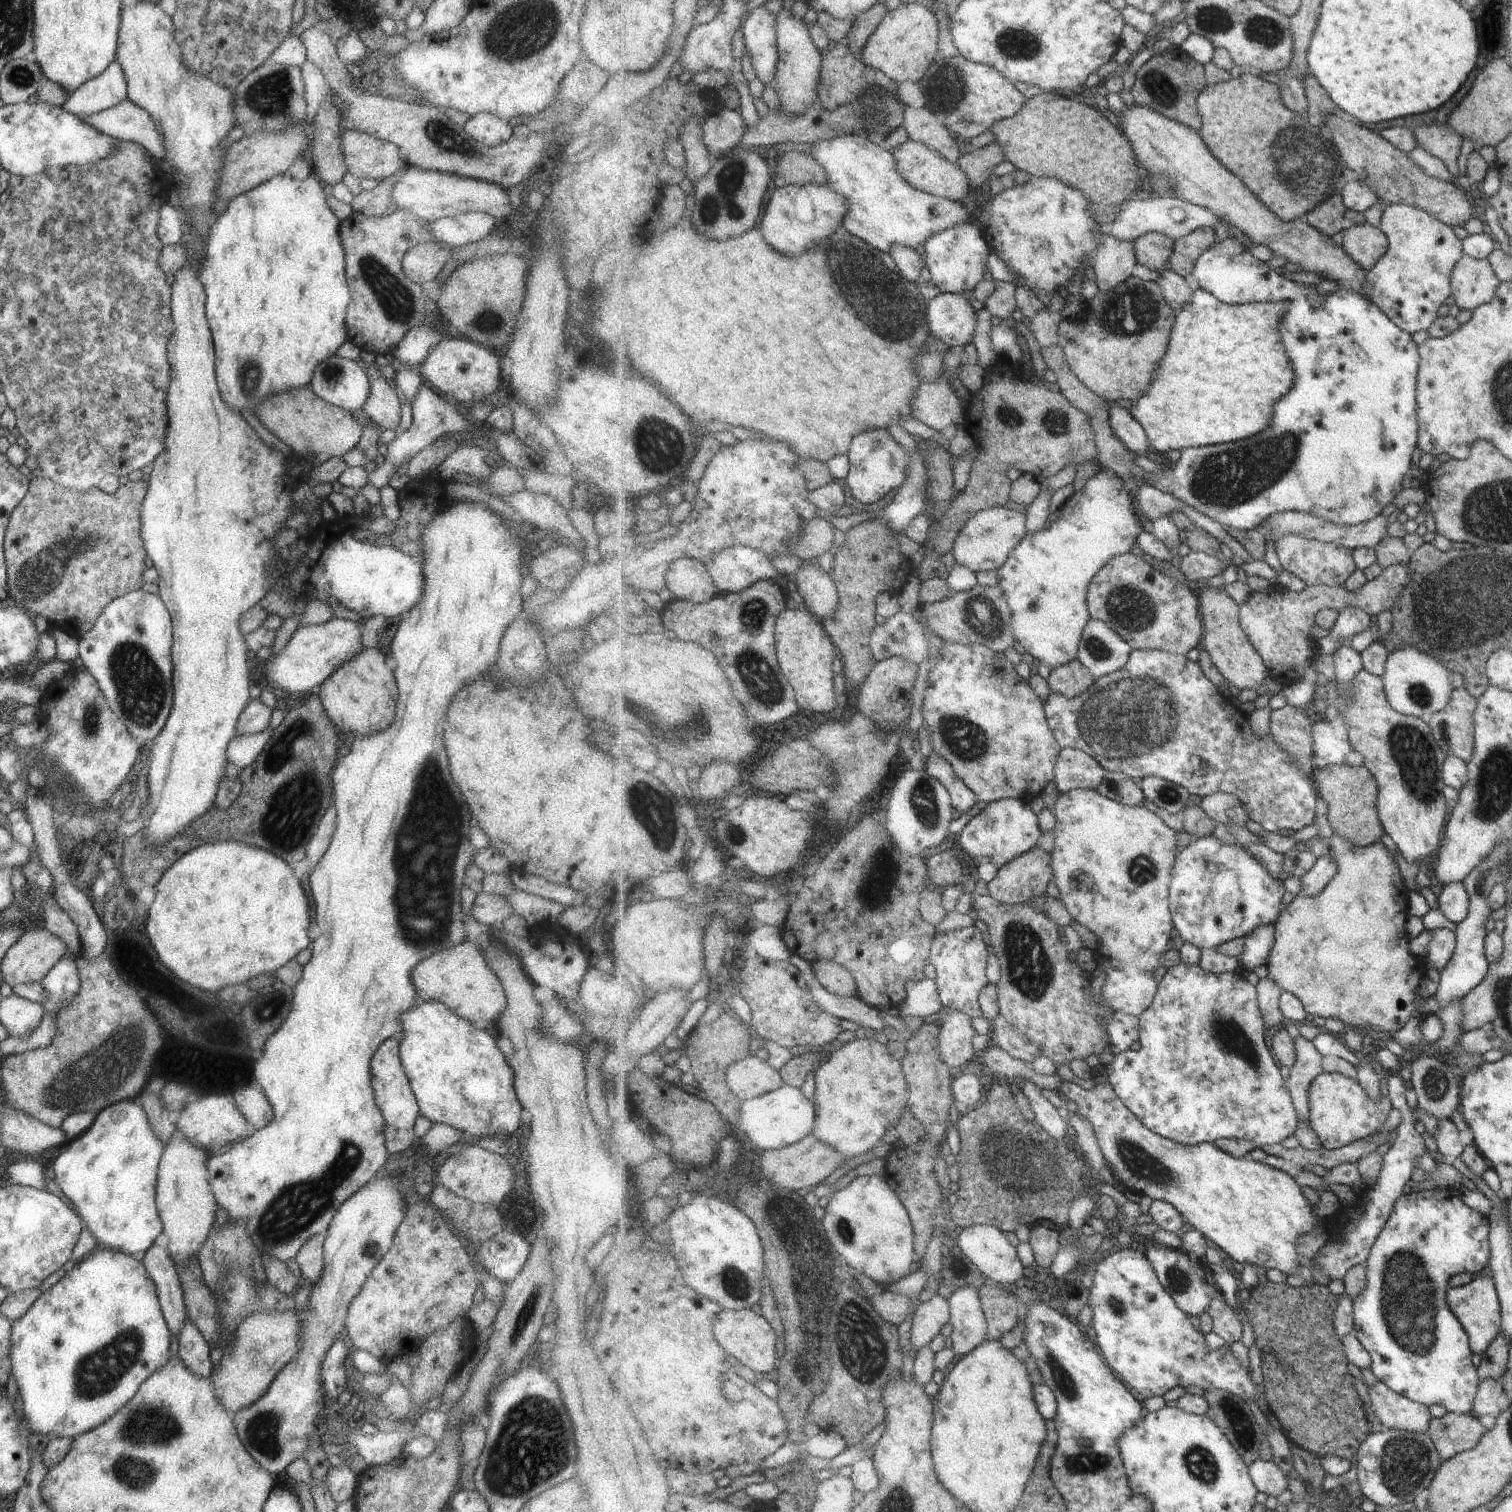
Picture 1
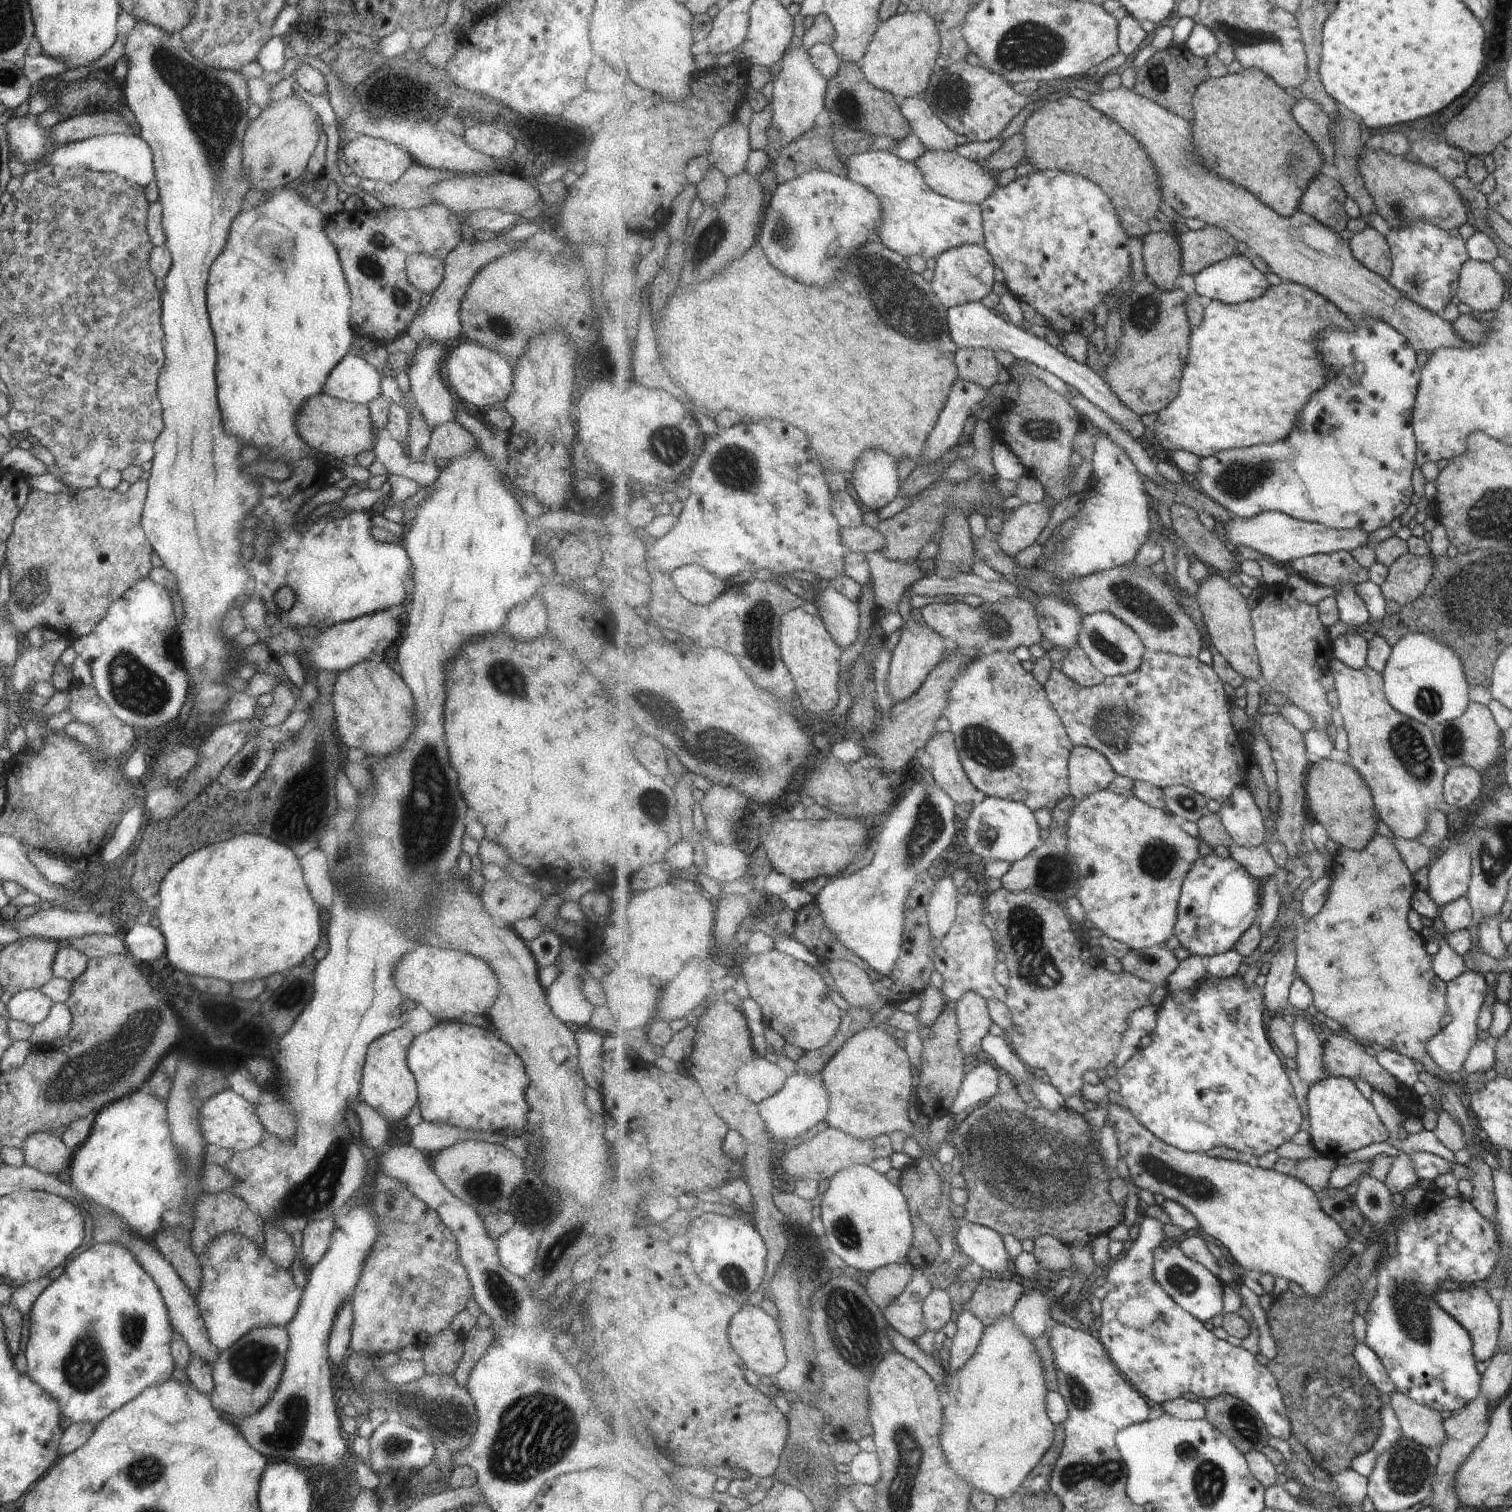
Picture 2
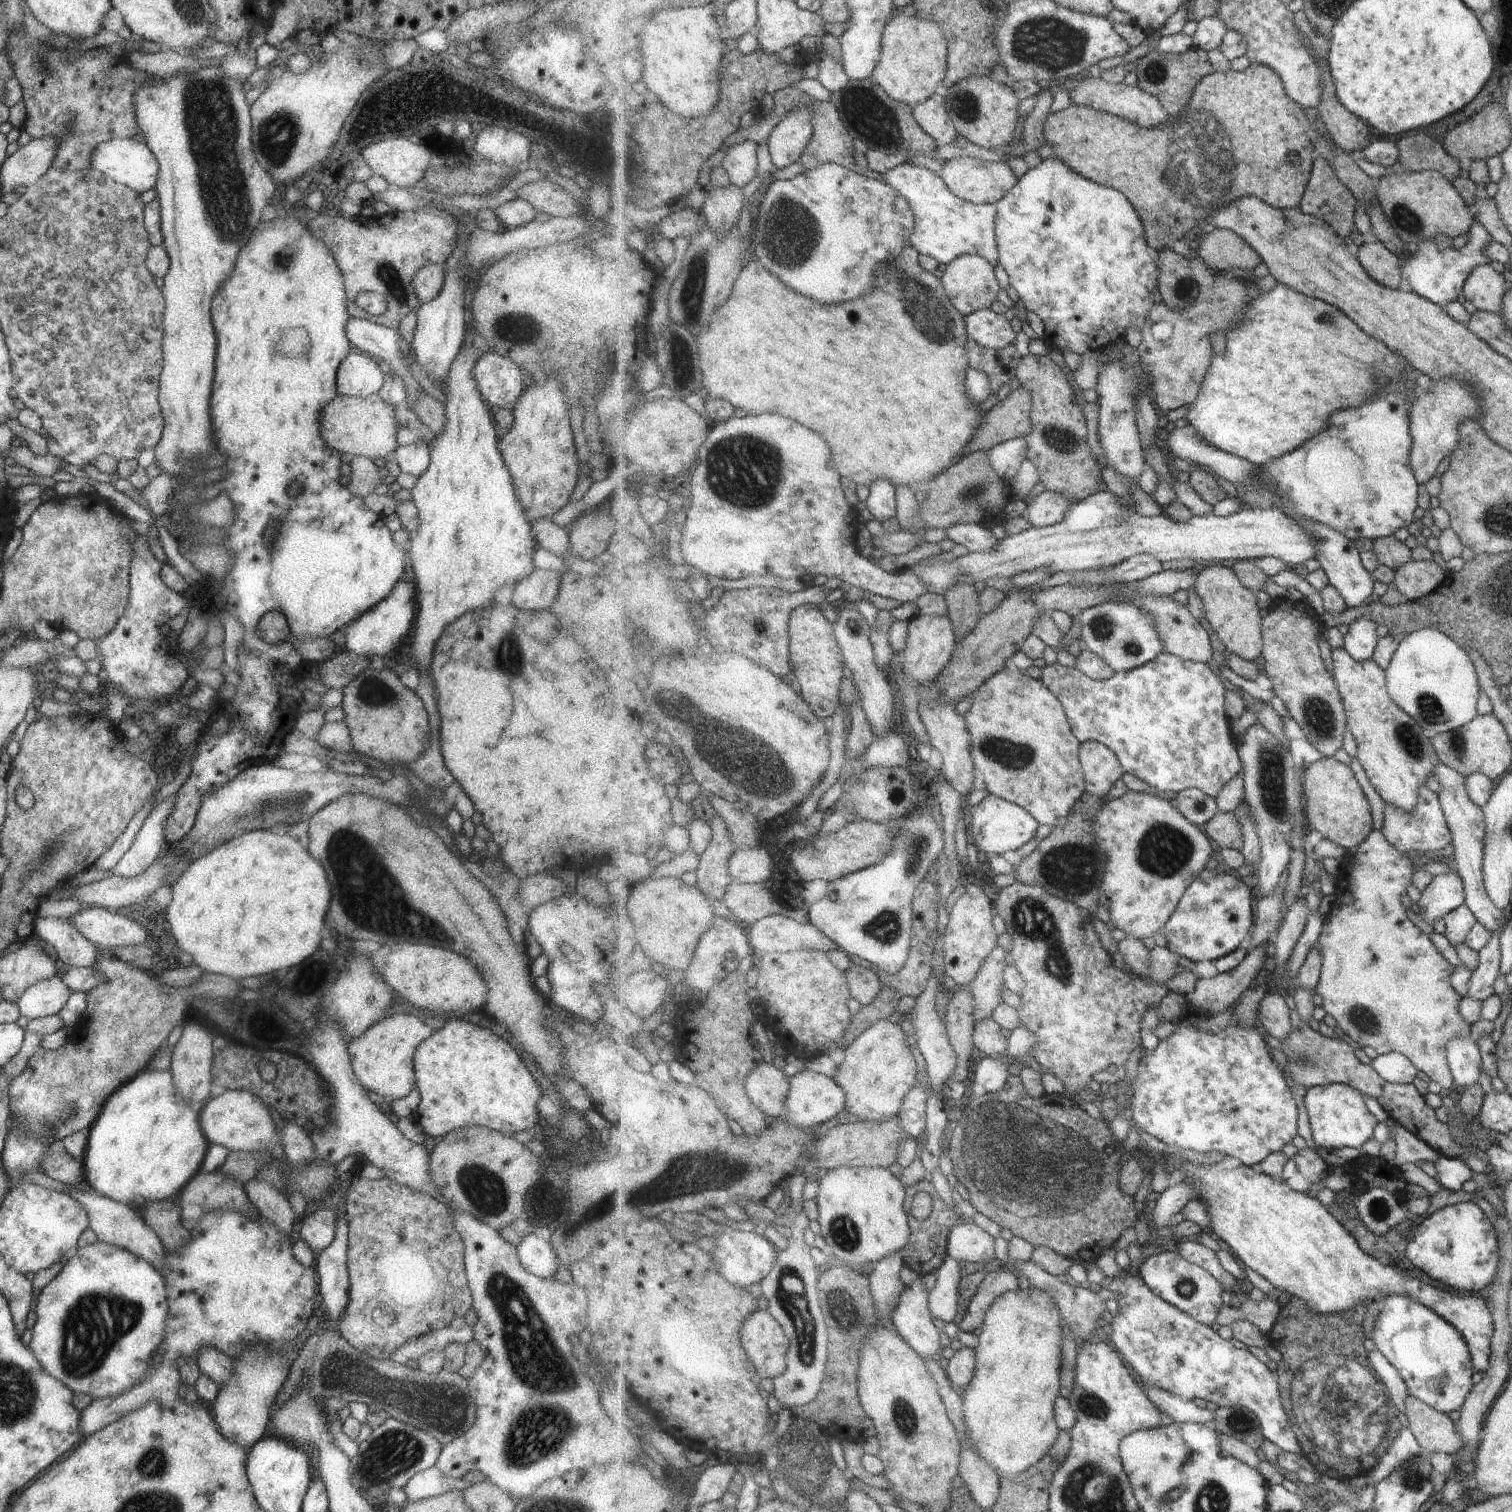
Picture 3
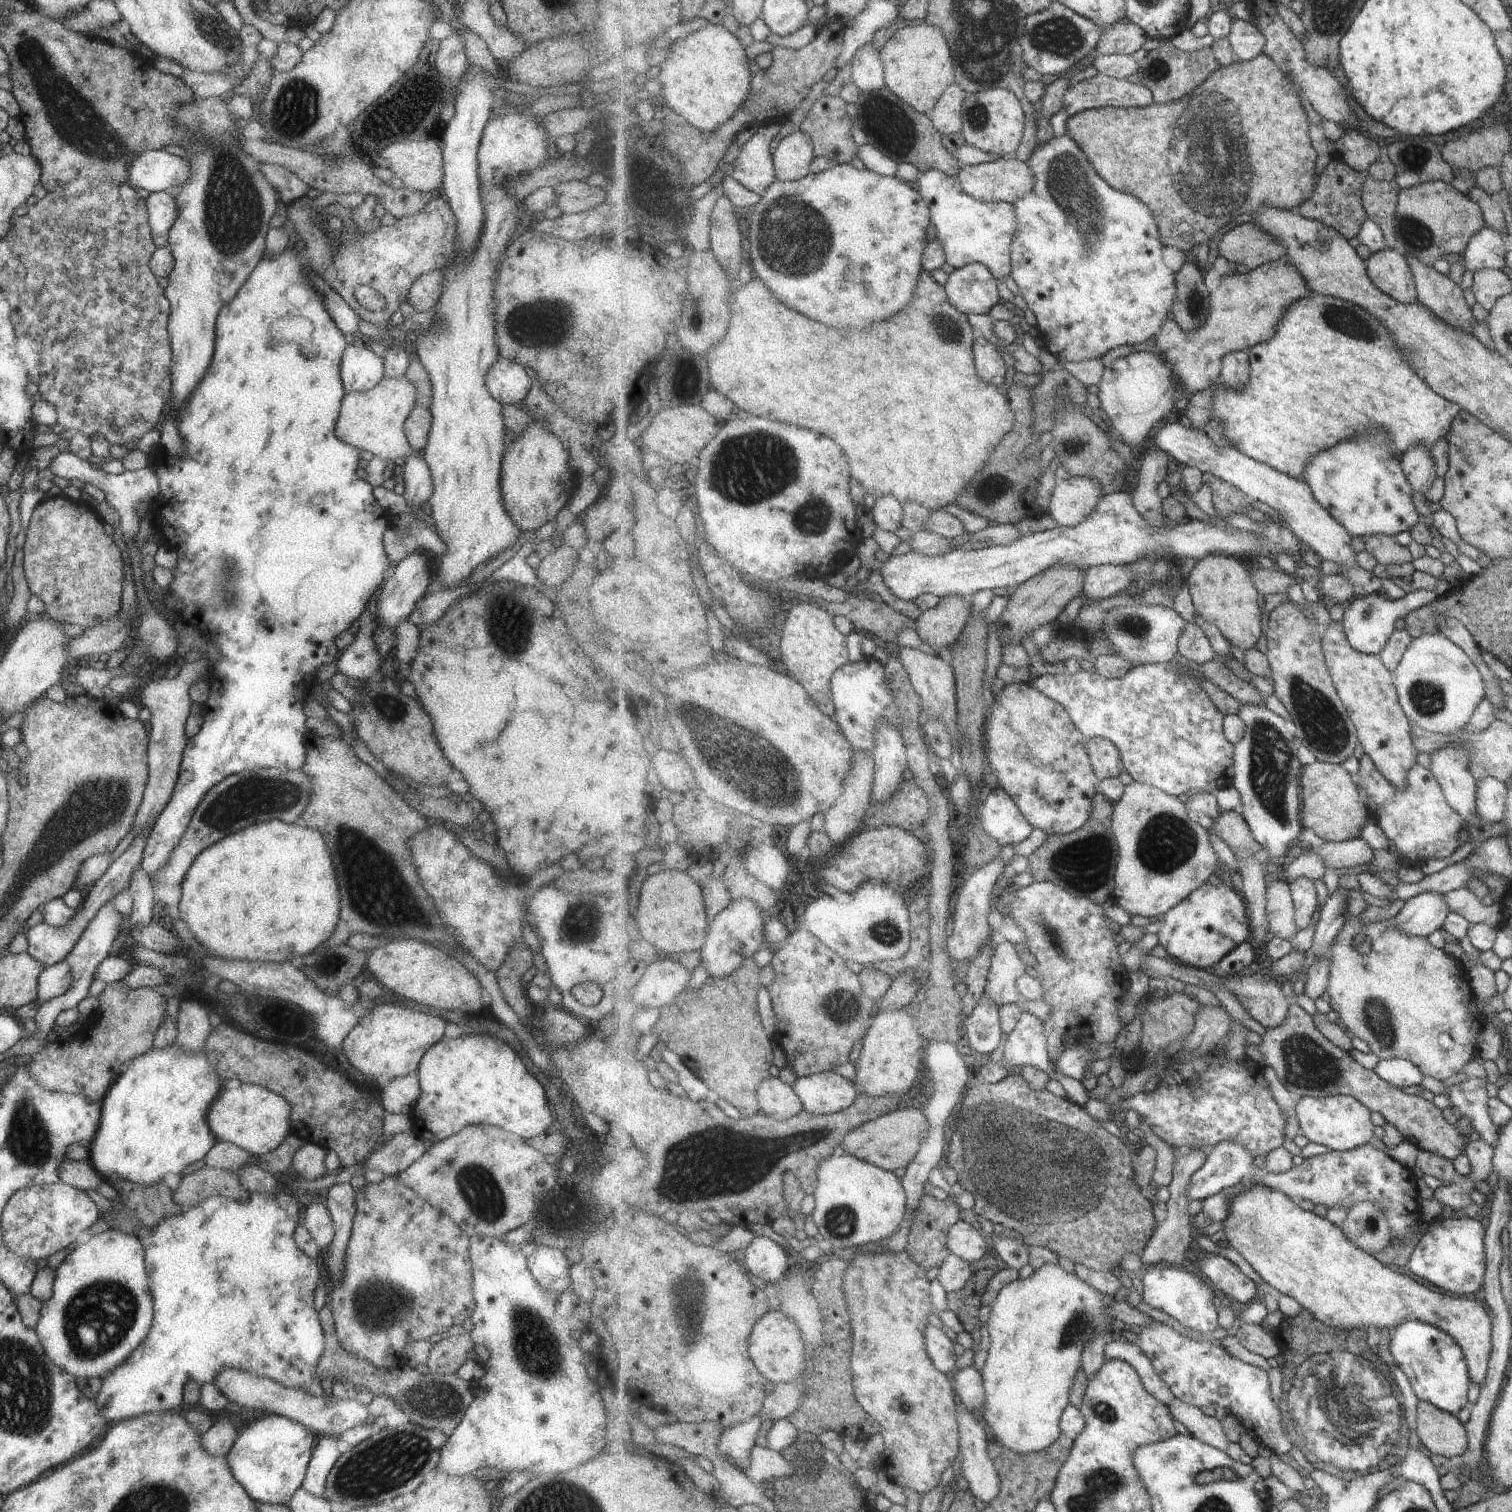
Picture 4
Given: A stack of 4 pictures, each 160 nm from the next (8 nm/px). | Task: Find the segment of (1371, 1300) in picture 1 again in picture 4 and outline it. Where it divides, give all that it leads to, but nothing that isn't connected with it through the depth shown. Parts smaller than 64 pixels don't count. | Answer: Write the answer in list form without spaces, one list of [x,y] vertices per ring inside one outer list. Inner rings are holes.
[[[1473,1217],[1441,1219],[1428,1225],[1407,1260],[1409,1272],[1453,1294],[1471,1294],[1482,1286],[1485,1272],[1485,1229]],[[1407,1318],[1407,1322],[1399,1324],[1390,1331],[1390,1354],[1396,1366],[1407,1376],[1409,1388],[1418,1401],[1430,1403],[1449,1415],[1455,1415],[1463,1408],[1467,1400],[1467,1370],[1462,1348],[1458,1346],[1446,1331],[1430,1323],[1419,1322],[1415,1318]]]

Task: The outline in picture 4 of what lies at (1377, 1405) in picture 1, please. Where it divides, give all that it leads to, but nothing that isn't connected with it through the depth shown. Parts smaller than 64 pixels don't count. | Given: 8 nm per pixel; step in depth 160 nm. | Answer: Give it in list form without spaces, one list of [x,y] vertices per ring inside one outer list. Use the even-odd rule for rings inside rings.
[[[1418,1401],[1415,1410],[1415,1431],[1419,1442],[1433,1455],[1458,1460],[1469,1445],[1465,1428],[1458,1419],[1427,1402]]]

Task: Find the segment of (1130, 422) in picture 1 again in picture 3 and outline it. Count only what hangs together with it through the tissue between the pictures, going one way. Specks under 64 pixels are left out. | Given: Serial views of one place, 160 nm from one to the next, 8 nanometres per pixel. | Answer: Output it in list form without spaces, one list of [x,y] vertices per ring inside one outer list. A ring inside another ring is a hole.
[[[981,309],[967,315],[966,329],[971,339],[991,350],[1004,349],[1017,338],[1011,322],[991,309]]]

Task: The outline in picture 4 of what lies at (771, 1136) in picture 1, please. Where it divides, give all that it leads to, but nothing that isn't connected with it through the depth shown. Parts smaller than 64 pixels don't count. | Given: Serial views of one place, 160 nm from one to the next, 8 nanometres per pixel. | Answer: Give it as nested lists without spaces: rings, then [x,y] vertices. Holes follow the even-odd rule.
[[[833,1071],[797,1078],[793,1088],[798,1092],[805,1110],[815,1115],[827,1115],[848,1110],[860,1095],[853,1081]]]

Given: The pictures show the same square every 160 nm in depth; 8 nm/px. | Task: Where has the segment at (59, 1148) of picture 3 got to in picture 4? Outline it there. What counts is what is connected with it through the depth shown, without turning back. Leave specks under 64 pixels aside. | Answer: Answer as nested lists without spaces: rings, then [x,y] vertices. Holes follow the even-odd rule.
[[[62,1159],[58,1167],[58,1181],[81,1191],[93,1190],[102,1178],[93,1170],[88,1159]]]

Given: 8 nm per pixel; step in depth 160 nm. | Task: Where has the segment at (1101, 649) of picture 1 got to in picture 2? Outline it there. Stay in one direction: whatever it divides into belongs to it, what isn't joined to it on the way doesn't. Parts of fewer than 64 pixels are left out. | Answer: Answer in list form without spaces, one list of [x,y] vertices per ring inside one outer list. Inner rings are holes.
[[[1105,611],[1083,617],[1078,644],[1090,656],[1097,670],[1106,677],[1135,672],[1142,665],[1144,654],[1148,650],[1141,637],[1128,624],[1112,612]]]

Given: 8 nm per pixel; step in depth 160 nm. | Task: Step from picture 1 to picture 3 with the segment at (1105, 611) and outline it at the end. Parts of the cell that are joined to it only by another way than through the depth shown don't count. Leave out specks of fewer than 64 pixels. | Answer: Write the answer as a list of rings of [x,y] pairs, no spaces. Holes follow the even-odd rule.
[[[965,523],[951,525],[945,529],[948,538],[957,546],[963,545],[968,552],[985,552],[997,544],[998,539],[980,523]],[[1170,594],[1161,597],[1136,595],[1131,599],[1127,599],[1126,595],[1123,595],[1122,602],[1126,603],[1127,601],[1139,605],[1155,617],[1156,627],[1159,631],[1159,636],[1163,639],[1167,653],[1180,656],[1186,661],[1211,663],[1213,648],[1211,648],[1211,640],[1209,640],[1209,628],[1193,618],[1191,612],[1185,606],[1178,604],[1179,602],[1173,599]]]

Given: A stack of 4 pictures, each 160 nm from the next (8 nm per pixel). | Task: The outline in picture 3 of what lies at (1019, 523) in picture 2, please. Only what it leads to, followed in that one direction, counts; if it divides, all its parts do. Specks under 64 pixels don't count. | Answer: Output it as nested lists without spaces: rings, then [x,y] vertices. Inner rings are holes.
[[[1045,490],[1027,508],[1024,518],[1033,528],[1048,527],[1061,522],[1072,504],[1064,494]]]

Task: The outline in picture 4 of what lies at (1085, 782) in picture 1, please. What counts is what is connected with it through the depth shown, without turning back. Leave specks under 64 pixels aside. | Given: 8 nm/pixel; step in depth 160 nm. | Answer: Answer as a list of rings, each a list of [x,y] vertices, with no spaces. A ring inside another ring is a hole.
[[[1093,738],[1087,740],[1087,754],[1090,755],[1090,762],[1093,771],[1100,781],[1121,776],[1126,766],[1123,764],[1122,756],[1114,743],[1105,738]]]

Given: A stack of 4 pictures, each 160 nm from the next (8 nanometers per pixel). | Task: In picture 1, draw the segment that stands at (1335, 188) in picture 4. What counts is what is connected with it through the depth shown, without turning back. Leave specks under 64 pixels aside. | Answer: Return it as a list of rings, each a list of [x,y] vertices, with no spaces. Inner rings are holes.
[[[1338,191],[1327,202],[1323,202],[1323,206],[1317,206],[1315,210],[1311,210],[1305,220],[1310,226],[1323,232],[1326,236],[1335,236],[1350,225],[1345,218],[1345,209],[1342,194]]]

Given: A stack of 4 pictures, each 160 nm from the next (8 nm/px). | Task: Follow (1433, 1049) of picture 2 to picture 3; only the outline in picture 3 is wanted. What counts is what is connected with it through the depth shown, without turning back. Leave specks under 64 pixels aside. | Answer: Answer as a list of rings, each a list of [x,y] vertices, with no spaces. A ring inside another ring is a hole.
[[[1497,929],[1489,937],[1487,944],[1478,952],[1477,966],[1470,971],[1466,994],[1472,999],[1484,1001],[1494,994],[1492,984],[1497,978],[1500,965],[1500,931],[1502,930]],[[1469,1036],[1446,1044],[1446,1062],[1453,1075],[1454,1086],[1471,1086],[1478,1081],[1481,1070],[1480,1052]]]

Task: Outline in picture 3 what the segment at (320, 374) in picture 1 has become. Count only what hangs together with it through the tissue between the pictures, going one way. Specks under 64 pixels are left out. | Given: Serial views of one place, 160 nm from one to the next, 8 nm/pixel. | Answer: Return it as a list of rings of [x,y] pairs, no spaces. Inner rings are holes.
[[[351,350],[339,363],[336,394],[365,398],[377,393],[385,377],[377,367],[378,363],[378,360],[366,352]]]

